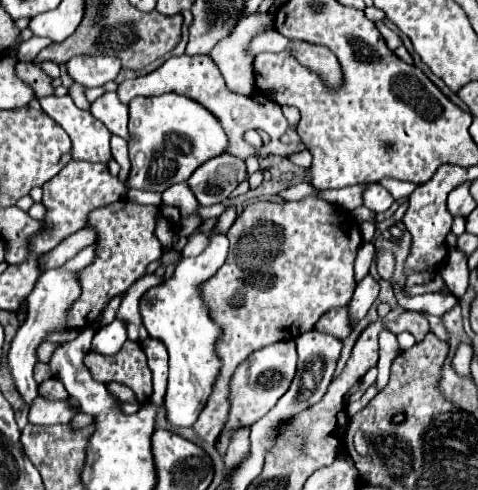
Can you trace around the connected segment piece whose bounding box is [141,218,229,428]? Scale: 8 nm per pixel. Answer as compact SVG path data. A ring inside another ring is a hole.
M217 218L203 220L199 232L209 238L205 250L195 258L183 258L177 264L173 276L165 284L151 288L141 300L141 316L149 336L161 340L169 350L169 384L163 406L167 422L177 428L191 426L197 420L211 394L213 380L221 366L219 358L215 356L215 342L221 330L209 318L209 312L199 296L199 284L211 278L221 268L229 248L227 236L217 232L215 226Z

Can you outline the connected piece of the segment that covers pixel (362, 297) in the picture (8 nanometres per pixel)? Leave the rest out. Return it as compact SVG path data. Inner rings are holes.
M367 274L361 282L357 282L353 300L349 302L349 320L351 320L351 324L365 318L367 310L371 308L371 304L377 298L377 294L379 294L379 286L377 286L377 280L371 274Z

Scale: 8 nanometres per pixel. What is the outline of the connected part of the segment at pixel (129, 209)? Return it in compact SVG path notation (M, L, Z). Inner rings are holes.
M119 200L109 206L97 208L89 214L87 228L93 228L97 234L95 238L97 254L95 260L85 270L79 272L81 296L67 310L64 330L81 329L93 324L113 296L123 294L137 278L145 274L147 264L161 258L163 244L155 236L159 212L161 212L159 206L143 206L129 200Z

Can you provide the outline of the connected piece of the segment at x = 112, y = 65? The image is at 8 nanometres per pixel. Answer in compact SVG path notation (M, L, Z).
M73 56L65 68L73 82L81 86L103 86L105 82L115 80L121 70L121 62L113 56Z

